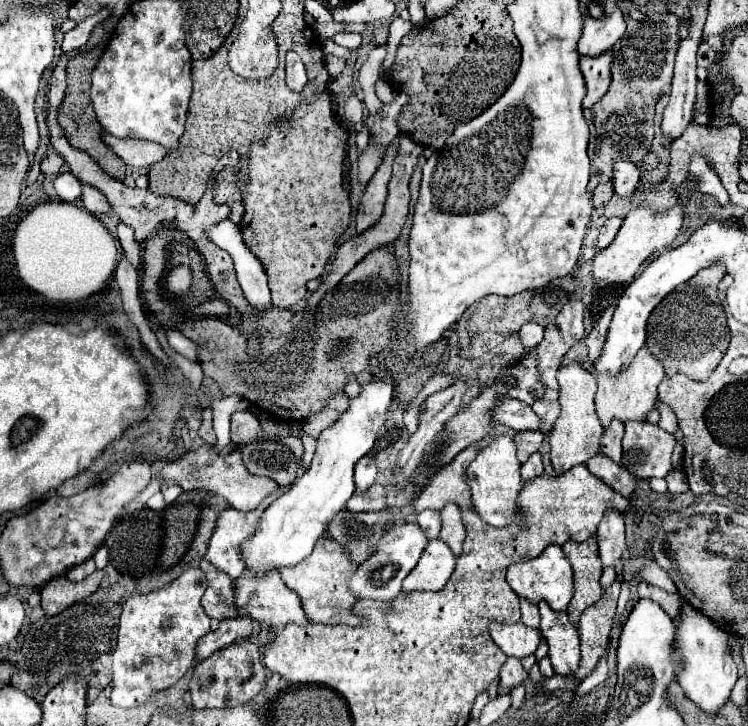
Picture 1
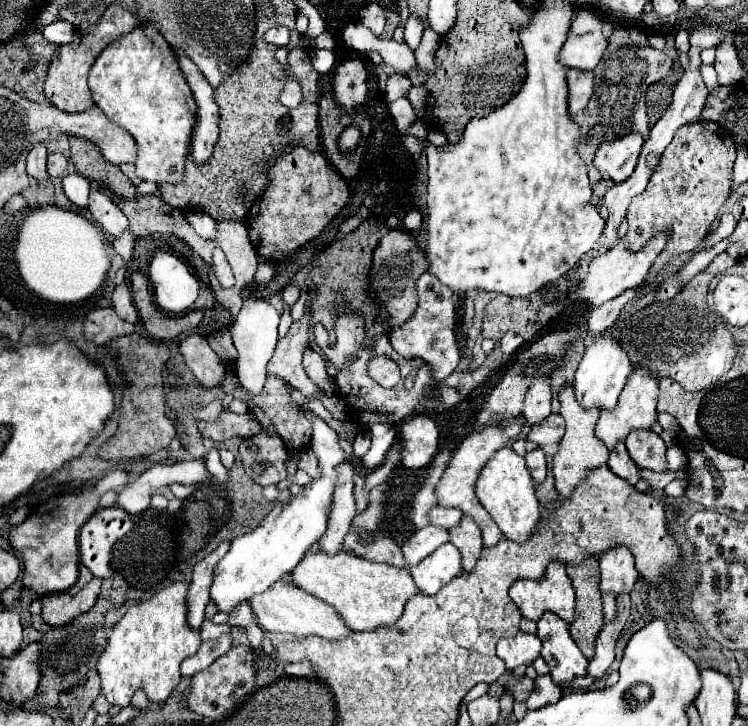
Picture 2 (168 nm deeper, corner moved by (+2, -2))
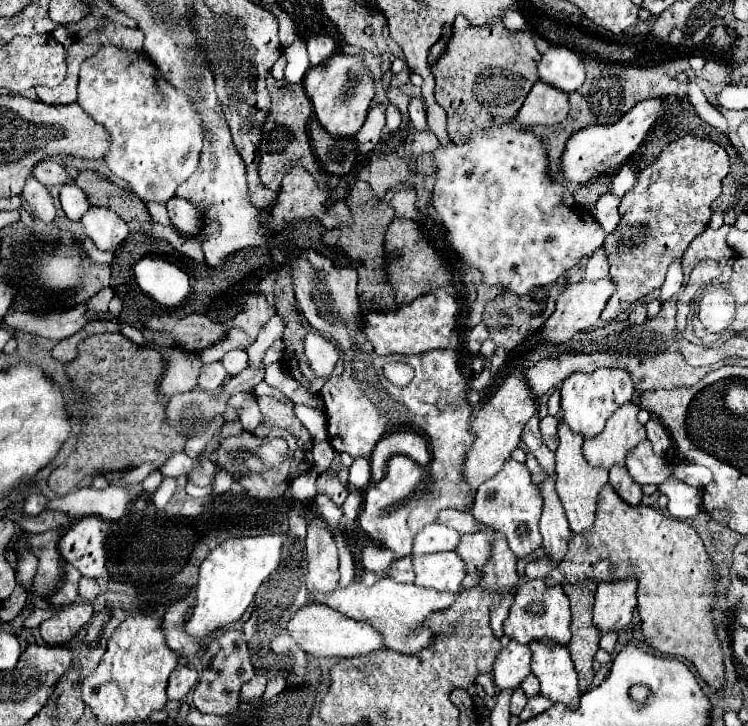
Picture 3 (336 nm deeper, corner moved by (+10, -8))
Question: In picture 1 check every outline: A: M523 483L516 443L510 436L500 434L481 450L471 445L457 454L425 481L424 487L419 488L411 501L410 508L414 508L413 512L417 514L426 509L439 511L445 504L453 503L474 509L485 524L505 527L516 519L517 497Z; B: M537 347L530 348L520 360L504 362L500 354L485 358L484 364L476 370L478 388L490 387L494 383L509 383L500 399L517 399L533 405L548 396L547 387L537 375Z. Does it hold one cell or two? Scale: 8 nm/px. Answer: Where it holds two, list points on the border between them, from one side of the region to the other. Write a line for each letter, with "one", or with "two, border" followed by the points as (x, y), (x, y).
A: two, border (479, 449), (466, 468), (466, 483), (473, 508)
B: one

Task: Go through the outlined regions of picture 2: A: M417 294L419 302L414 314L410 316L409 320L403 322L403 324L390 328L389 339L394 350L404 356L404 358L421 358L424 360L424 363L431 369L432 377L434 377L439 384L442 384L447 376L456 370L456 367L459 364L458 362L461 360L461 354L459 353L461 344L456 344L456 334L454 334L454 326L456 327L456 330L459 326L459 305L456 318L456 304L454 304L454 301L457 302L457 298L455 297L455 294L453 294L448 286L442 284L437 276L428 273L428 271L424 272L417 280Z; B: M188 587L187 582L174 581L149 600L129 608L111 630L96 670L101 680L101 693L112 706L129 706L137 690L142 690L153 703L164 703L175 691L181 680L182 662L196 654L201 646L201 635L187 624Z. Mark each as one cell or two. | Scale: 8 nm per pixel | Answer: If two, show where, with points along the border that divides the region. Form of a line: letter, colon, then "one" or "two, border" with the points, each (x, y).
A: one
B: one

